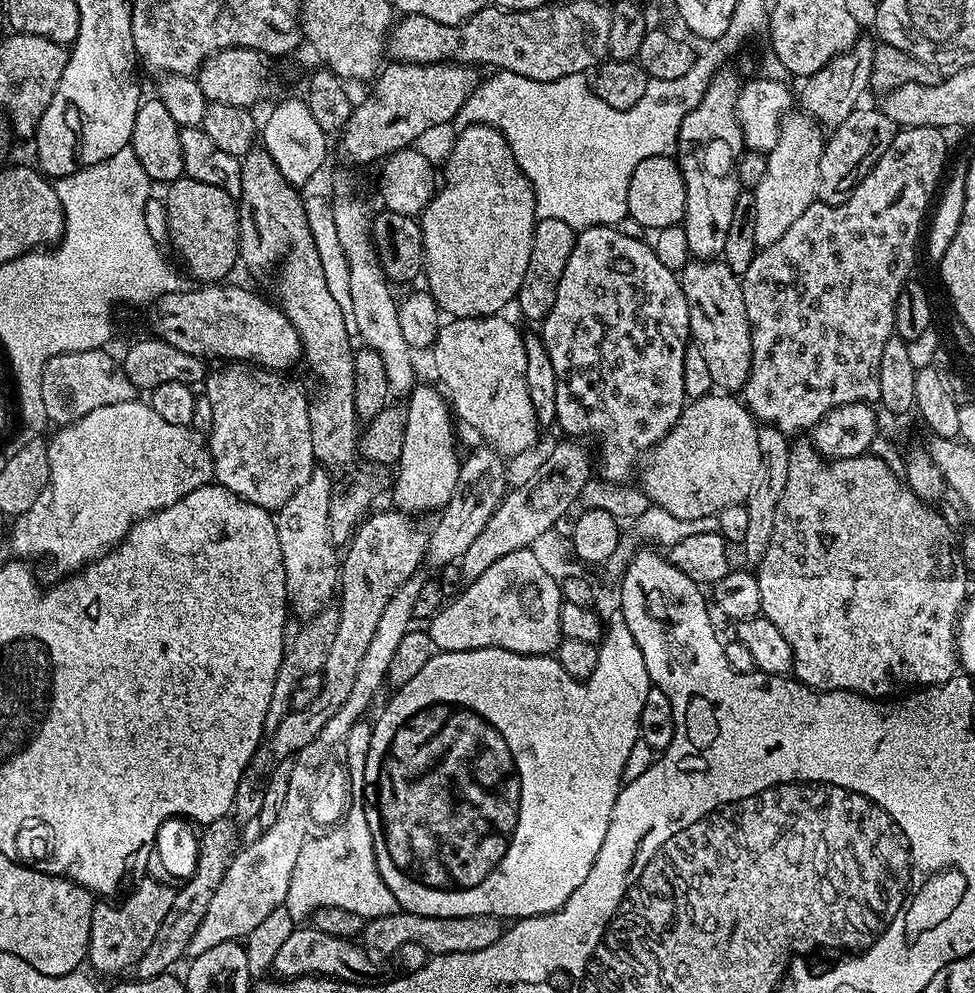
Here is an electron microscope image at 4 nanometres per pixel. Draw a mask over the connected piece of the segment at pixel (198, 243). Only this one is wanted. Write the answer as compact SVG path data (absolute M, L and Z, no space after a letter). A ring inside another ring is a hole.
M188 175L172 181L166 192L164 212L168 215L168 236L172 239L173 250L196 279L193 281L201 285L227 281L232 267L240 260L242 212L237 197L224 188L192 180Z

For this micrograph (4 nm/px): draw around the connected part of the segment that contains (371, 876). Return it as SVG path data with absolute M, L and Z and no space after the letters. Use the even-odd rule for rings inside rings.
M359 719L350 730L346 743L346 764L348 772L348 786L350 799L347 802L347 811L344 817L331 830L322 836L309 838L298 853L298 860L294 865L294 872L290 876L289 890L286 891L283 911L288 911L288 916L294 922L304 922L314 912L322 907L341 907L342 910L352 911L356 915L363 916L368 920L376 920L380 916L389 916L401 911L398 898L390 894L386 882L382 882L382 874L376 865L374 854L374 842L370 834L370 826L366 822L366 810L364 809L364 771L366 770L366 754L370 746L372 736L372 724L365 719Z

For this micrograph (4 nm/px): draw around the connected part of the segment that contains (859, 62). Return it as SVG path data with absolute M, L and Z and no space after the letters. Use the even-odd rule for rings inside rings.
M860 38L852 48L833 57L824 68L801 83L804 85L800 88L800 96L798 92L799 107L825 129L831 130L839 126L842 118L847 118L861 103L860 95L869 91L875 49L873 41Z

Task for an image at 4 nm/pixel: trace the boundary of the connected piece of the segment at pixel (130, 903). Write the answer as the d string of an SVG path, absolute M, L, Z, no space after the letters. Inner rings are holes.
M125 895L121 904L116 902L100 902L92 909L92 925L90 926L90 942L88 943L87 963L92 963L96 972L105 972L108 976L116 976L119 972L131 969L150 950L150 942L154 942L154 934L158 934L158 926L166 919L170 906L174 906L174 898L129 898Z

